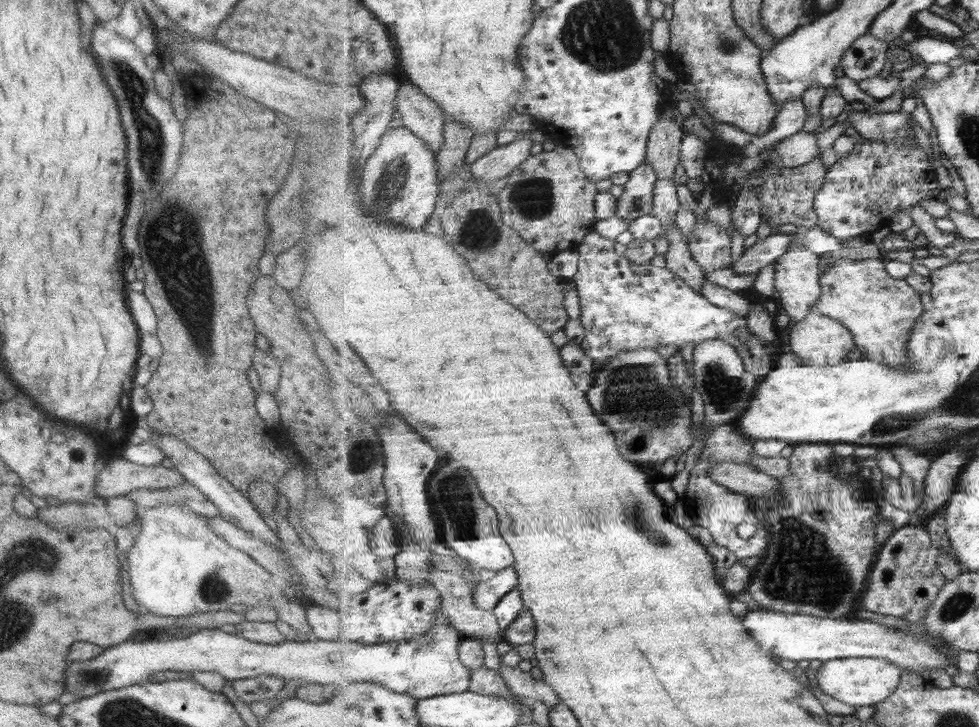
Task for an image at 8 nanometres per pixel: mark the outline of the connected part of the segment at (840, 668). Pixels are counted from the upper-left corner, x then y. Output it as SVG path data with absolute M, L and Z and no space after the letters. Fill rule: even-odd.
M845 658L824 662L817 681L825 695L859 709L888 700L900 686L904 672L903 668L887 659Z

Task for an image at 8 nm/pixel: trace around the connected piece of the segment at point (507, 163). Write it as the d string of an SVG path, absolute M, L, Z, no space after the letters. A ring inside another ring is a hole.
M519 138L507 146L498 146L471 165L475 179L489 183L508 178L522 162L531 156L531 148L533 148L533 139L530 138Z

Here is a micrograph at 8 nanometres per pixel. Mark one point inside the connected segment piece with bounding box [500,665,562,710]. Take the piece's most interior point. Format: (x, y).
(522, 684)

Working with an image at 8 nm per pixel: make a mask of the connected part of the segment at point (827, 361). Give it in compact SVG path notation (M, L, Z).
M810 312L803 320L795 322L790 332L790 348L792 352L797 355L802 364L809 364L811 366L831 366L835 364L843 364L847 362L848 354L856 348L854 337L851 332L843 326L839 320L831 318L831 316L823 316L822 313Z

